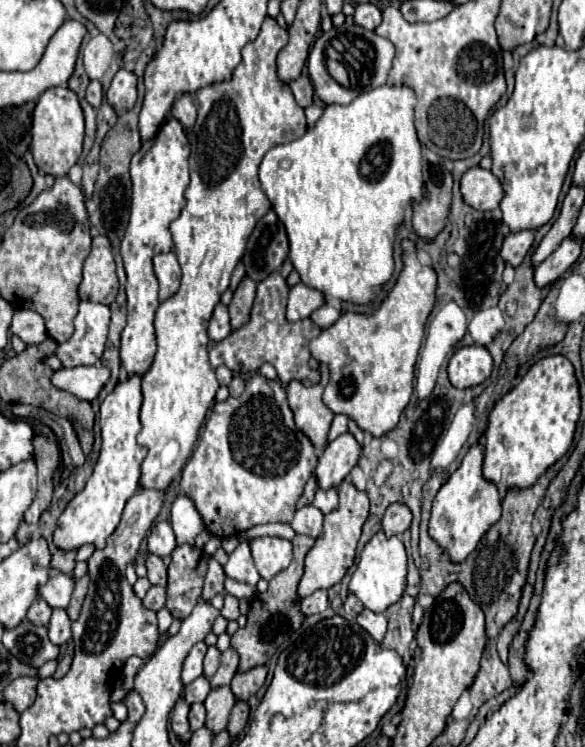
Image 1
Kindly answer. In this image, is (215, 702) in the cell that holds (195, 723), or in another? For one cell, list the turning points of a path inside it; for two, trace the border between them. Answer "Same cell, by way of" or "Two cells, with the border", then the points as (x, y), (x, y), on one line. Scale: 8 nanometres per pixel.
Two cells, with the border (203, 703), (206, 714), (205, 726)

